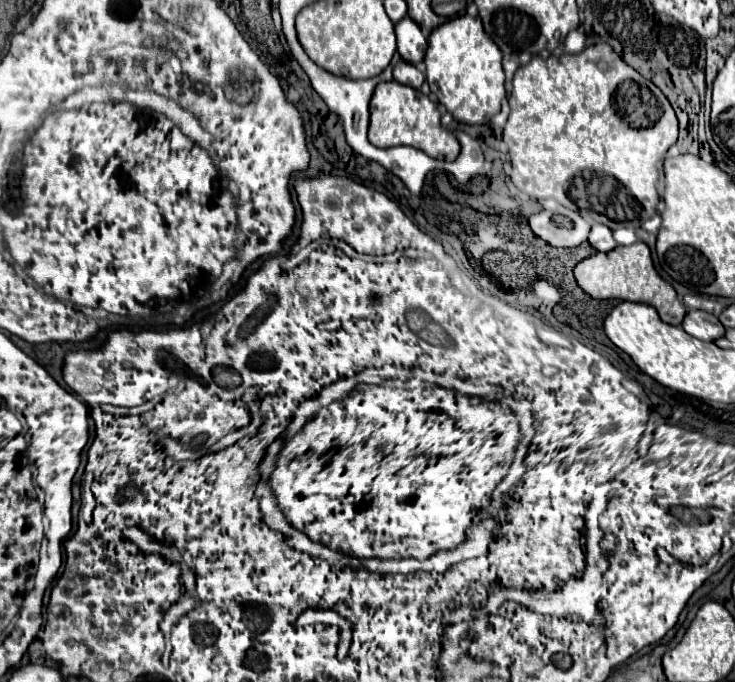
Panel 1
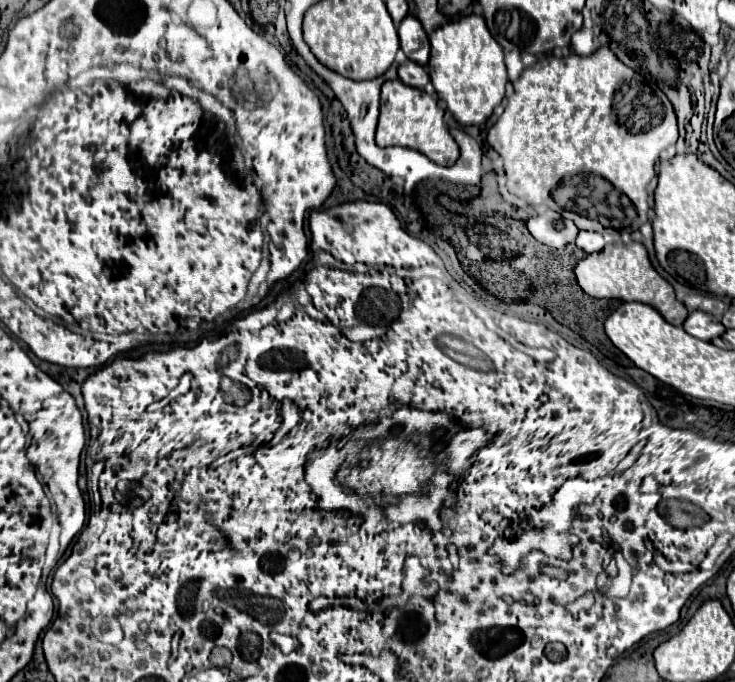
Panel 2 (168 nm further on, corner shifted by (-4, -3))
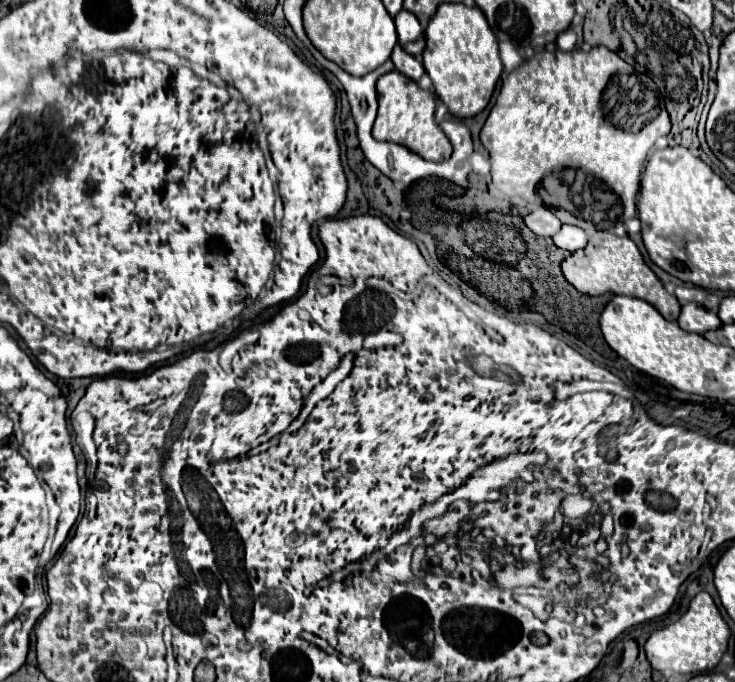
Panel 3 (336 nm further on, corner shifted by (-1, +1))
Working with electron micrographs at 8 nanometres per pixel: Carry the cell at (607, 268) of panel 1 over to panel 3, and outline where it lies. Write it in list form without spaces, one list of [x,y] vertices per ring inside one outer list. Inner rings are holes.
[[[597,232],[595,236],[589,238],[589,244],[583,250],[577,250],[563,260],[563,274],[583,294],[589,294],[589,296],[599,296],[605,292],[627,294],[627,296],[649,302],[661,312],[661,316],[665,316],[671,322],[677,322],[679,318],[679,312],[681,312],[679,300],[663,288],[661,280],[643,262],[643,256],[635,246],[635,242],[627,236],[619,238],[609,232]]]

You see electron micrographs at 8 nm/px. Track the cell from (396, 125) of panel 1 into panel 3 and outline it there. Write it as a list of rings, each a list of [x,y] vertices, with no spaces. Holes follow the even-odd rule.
[[[393,70],[379,78],[377,82],[377,98],[379,98],[379,112],[373,124],[373,138],[397,142],[425,160],[443,162],[451,156],[451,142],[435,122],[435,98],[431,90],[419,88],[417,82],[409,80],[401,72]]]

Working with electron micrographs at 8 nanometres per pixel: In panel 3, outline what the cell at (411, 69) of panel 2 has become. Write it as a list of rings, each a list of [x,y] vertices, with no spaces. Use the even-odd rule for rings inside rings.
[[[399,44],[393,48],[391,60],[393,60],[393,64],[395,64],[395,68],[397,68],[399,72],[403,72],[407,78],[411,78],[411,80],[415,80],[415,82],[425,74],[423,64],[421,64],[415,56],[407,54]]]

